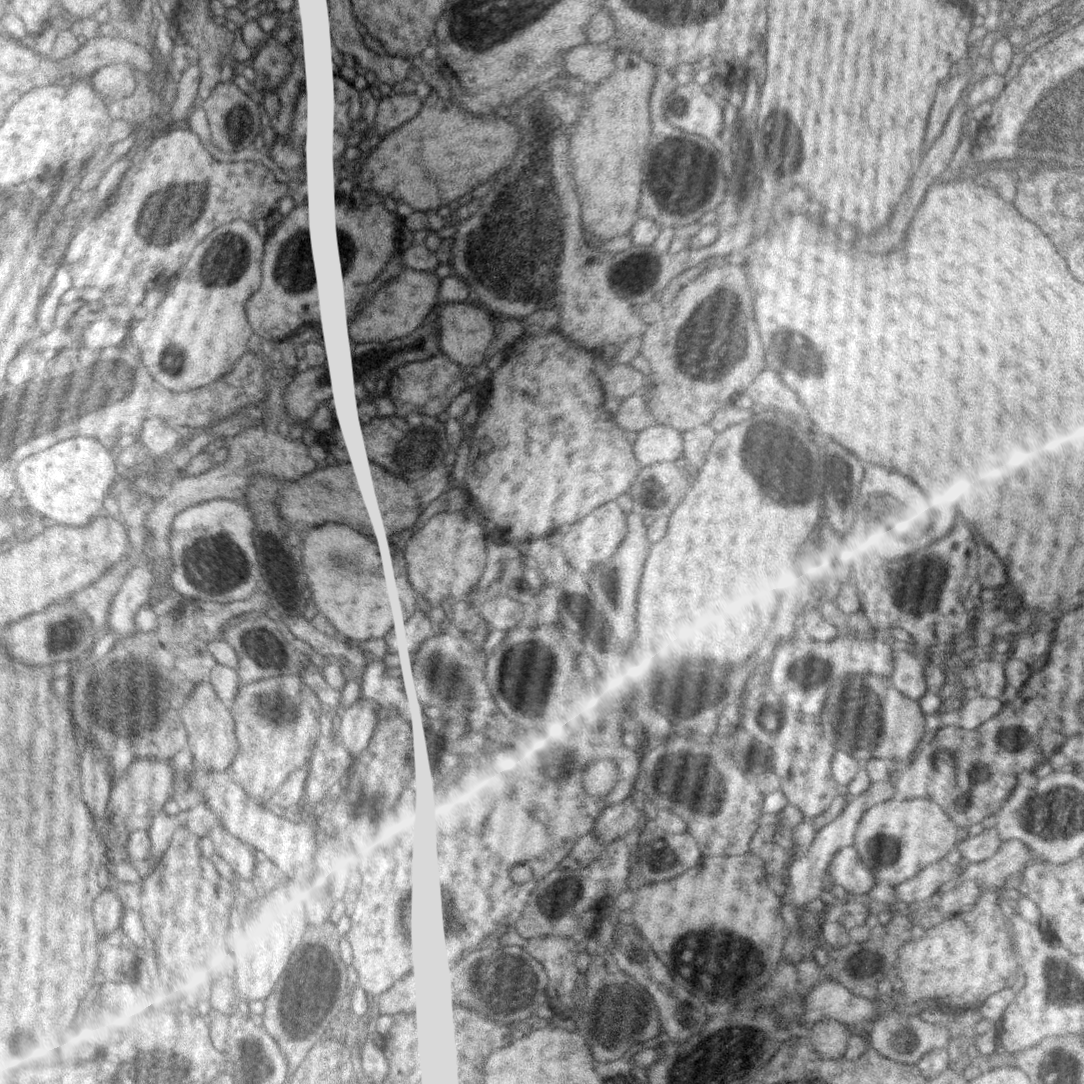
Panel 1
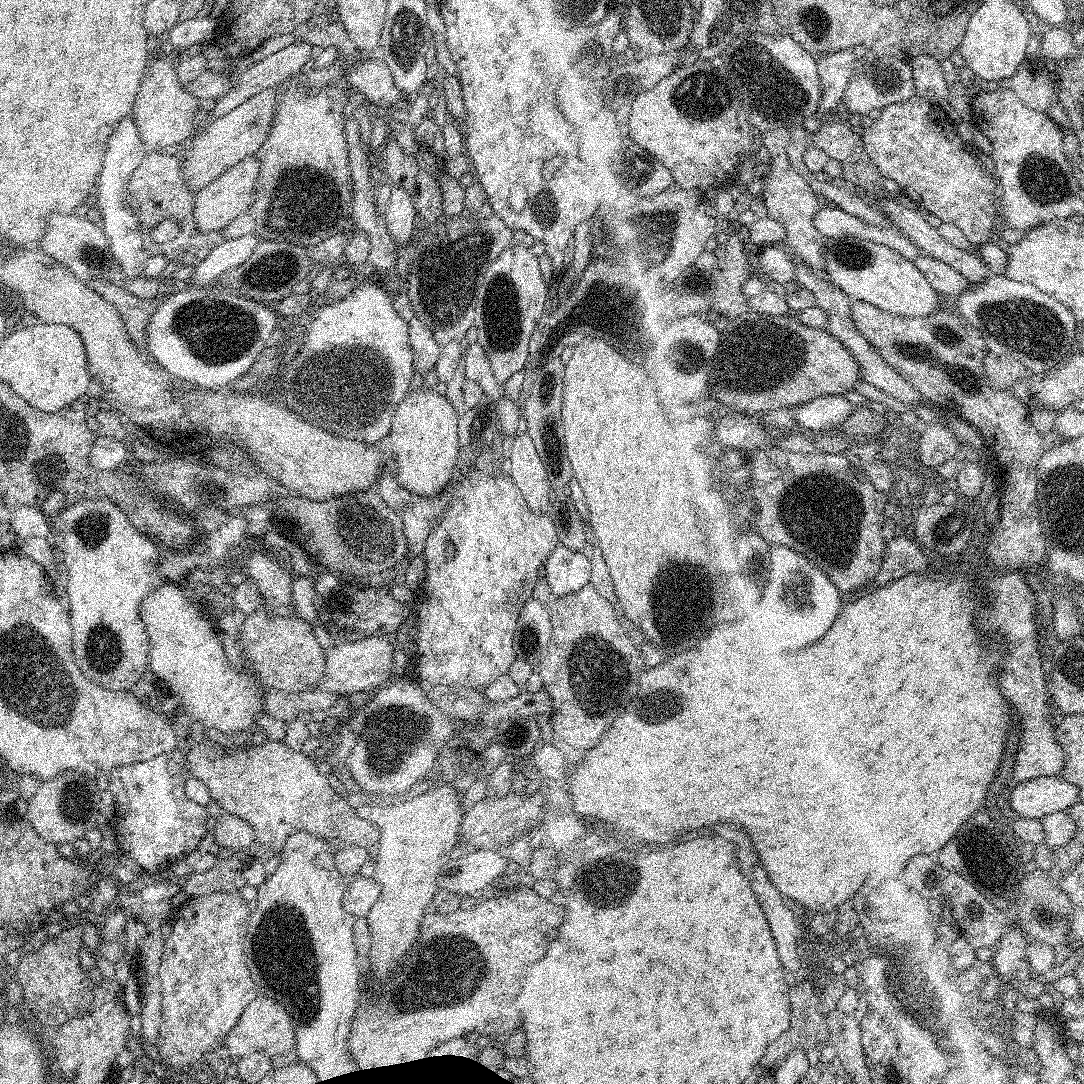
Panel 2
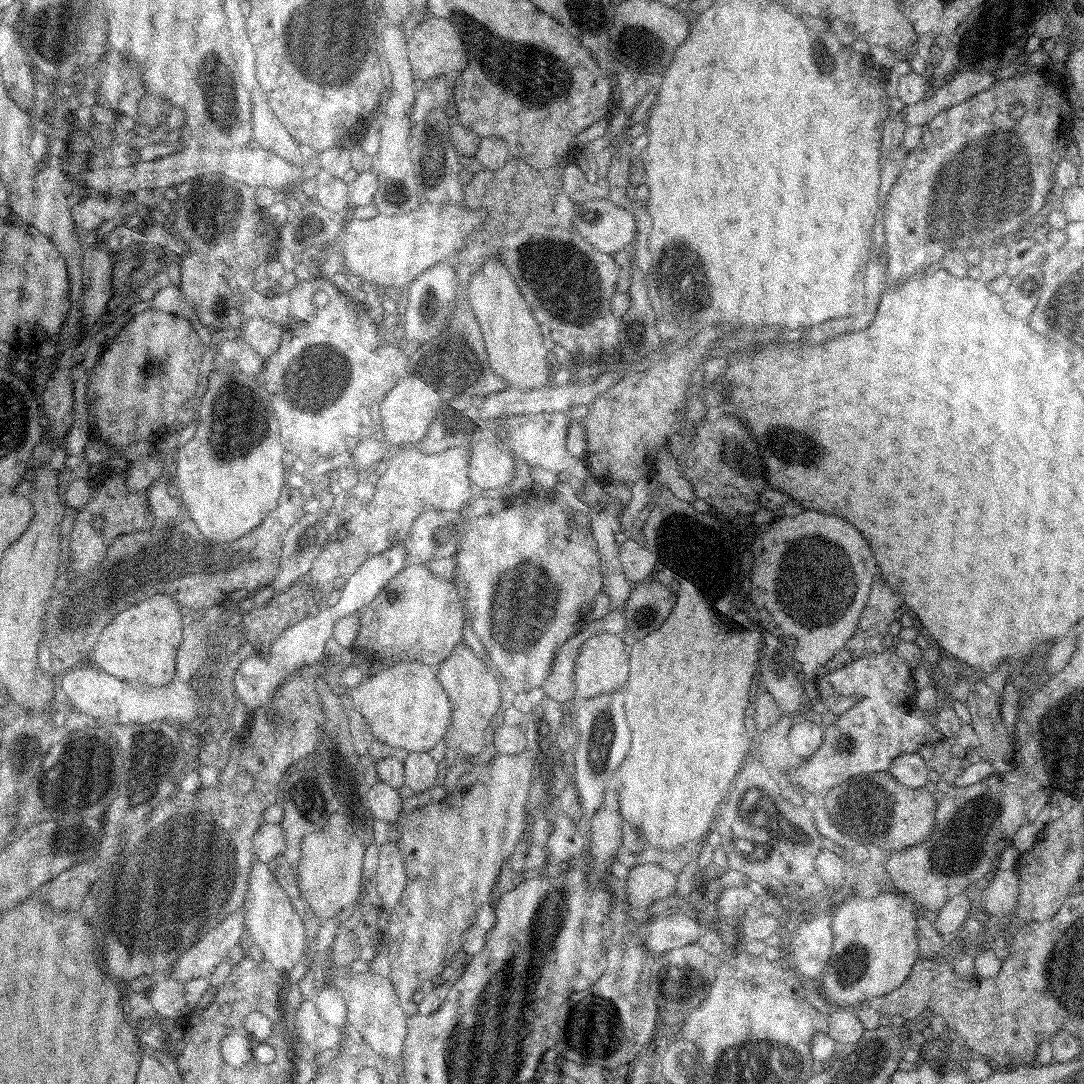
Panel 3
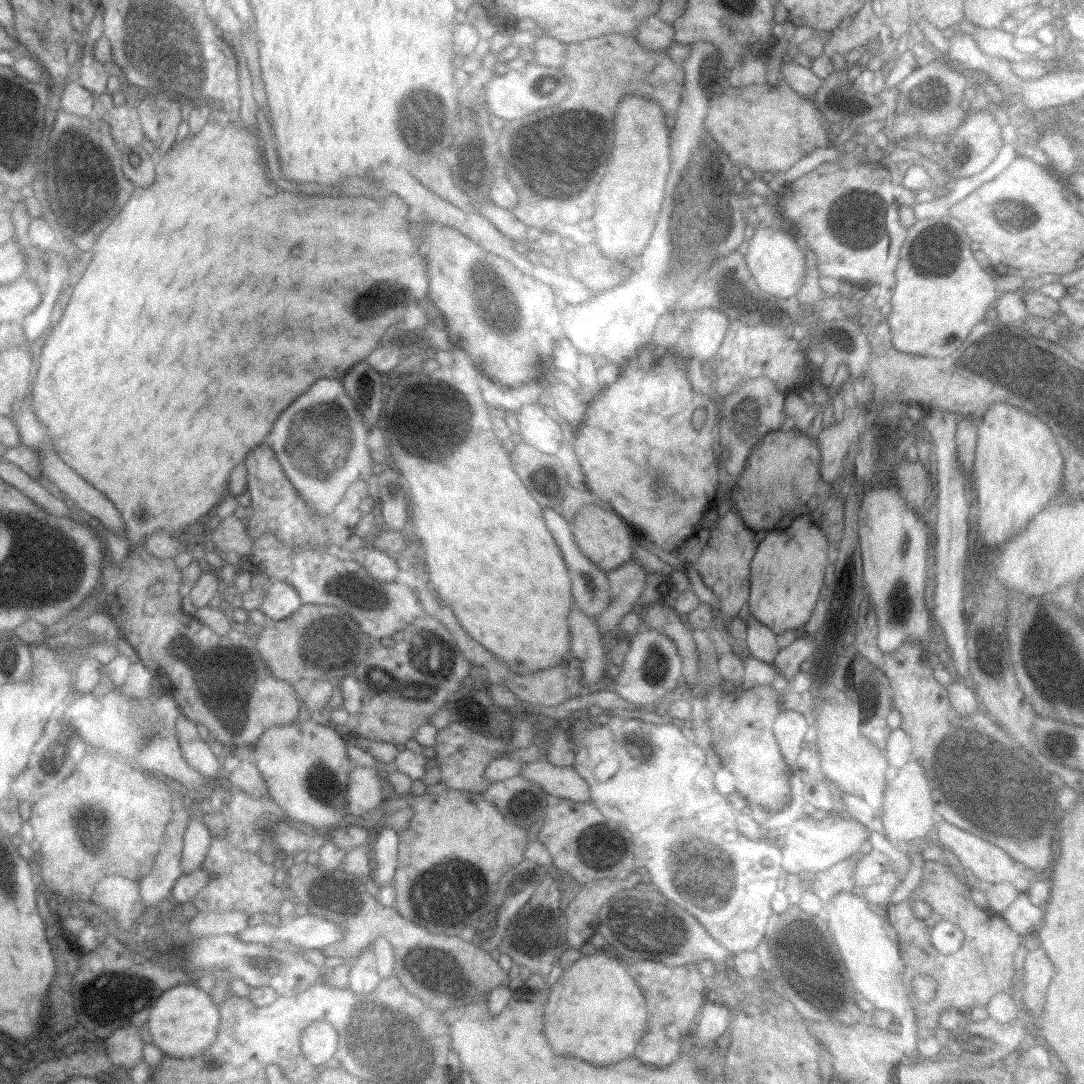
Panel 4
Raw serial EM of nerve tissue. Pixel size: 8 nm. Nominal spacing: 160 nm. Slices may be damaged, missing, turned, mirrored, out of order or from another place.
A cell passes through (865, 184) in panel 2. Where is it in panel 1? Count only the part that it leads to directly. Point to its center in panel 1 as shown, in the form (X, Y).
(858, 967)

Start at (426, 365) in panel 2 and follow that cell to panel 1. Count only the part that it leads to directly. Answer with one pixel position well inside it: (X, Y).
(412, 634)

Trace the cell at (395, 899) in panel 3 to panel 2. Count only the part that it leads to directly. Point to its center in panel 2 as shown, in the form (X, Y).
(401, 215)

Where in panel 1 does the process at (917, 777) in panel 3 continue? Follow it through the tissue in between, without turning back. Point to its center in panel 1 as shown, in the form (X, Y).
(908, 677)

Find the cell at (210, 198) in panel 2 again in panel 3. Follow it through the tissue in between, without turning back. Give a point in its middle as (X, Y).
(278, 931)

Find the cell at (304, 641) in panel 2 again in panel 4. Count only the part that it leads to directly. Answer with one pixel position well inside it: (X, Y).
(777, 262)

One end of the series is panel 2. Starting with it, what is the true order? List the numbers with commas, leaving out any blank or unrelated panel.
2, 1, 4, 3

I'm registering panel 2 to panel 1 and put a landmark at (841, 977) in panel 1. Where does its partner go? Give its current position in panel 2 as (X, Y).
(822, 121)

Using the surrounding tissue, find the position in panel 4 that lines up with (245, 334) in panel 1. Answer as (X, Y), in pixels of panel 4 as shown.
(893, 309)

